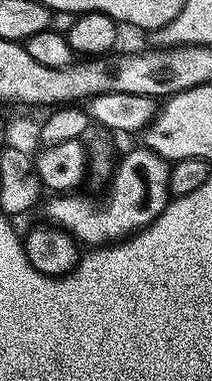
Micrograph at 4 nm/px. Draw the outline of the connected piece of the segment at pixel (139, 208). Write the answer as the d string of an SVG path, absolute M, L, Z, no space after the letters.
M137 145L133 151L126 152L124 160L117 167L115 164L111 179L108 196L97 207L94 200L83 199L80 193L64 193L59 197L52 197L48 204L43 204L44 211L48 214L47 222L61 227L85 248L95 249L109 243L118 243L135 235L143 227L149 227L170 201L169 160L163 159L146 146Z

